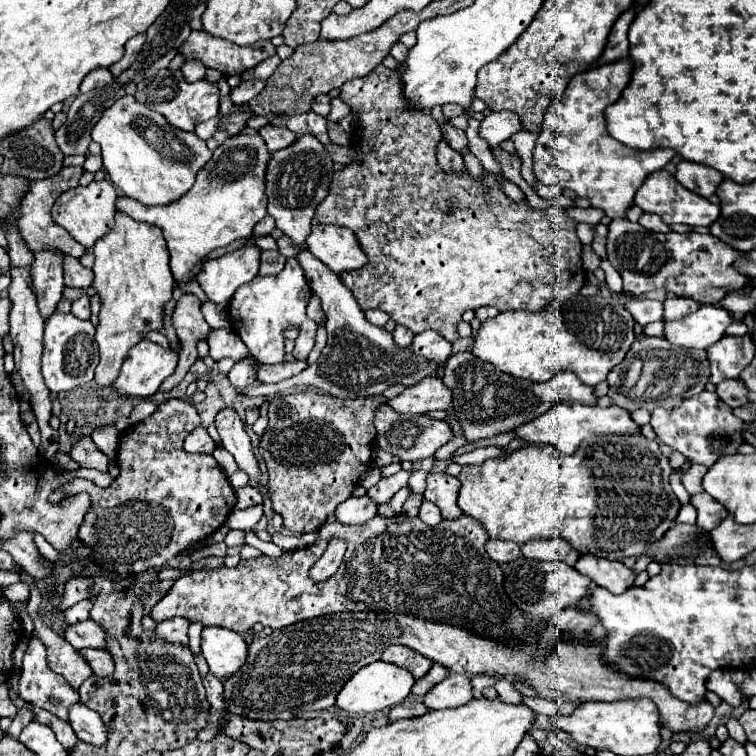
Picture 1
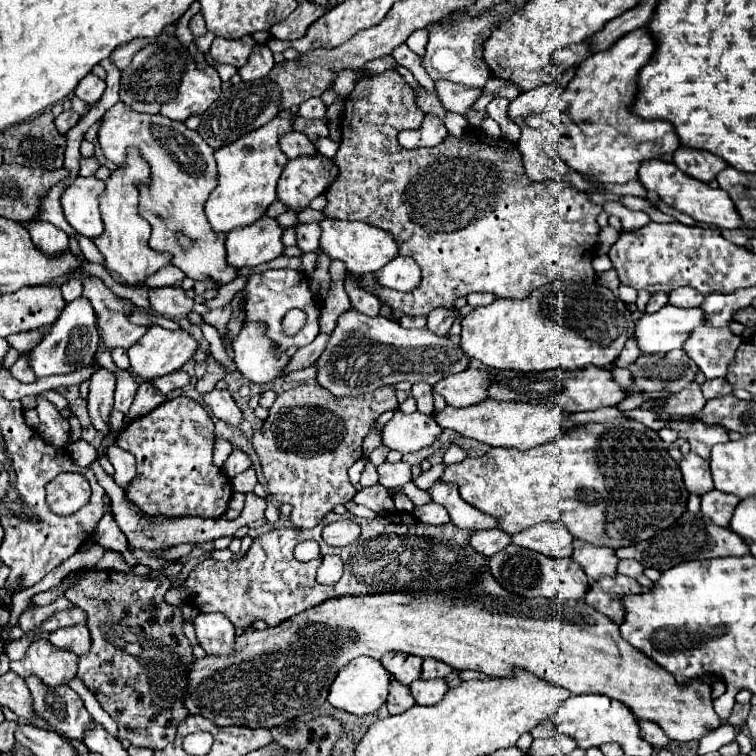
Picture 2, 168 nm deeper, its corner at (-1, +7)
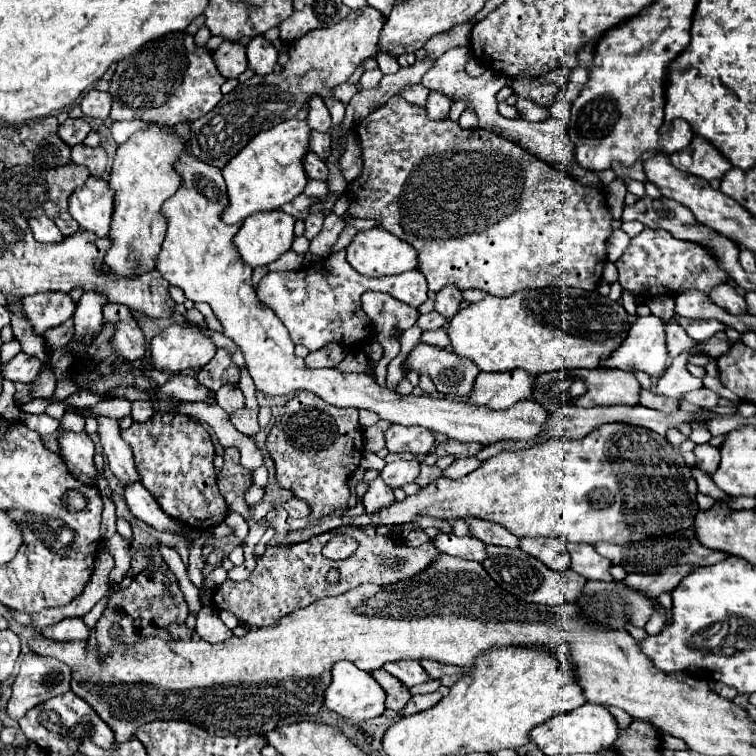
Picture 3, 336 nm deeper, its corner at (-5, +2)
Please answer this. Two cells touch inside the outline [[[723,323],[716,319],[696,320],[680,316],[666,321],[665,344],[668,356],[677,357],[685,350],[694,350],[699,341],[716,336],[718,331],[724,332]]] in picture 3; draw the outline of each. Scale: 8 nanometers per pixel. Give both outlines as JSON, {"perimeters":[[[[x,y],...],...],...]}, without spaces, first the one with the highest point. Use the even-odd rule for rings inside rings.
{"perimeters":[[[[676,316],[675,320],[687,332],[687,335],[696,342],[705,341],[714,335],[716,336],[718,331],[724,332],[726,329],[723,323],[719,323],[716,319],[696,320]]],[[[675,318],[666,321],[665,344],[667,347],[668,356],[677,357],[685,350],[694,350],[697,342],[691,339],[687,332],[676,323]]]]}

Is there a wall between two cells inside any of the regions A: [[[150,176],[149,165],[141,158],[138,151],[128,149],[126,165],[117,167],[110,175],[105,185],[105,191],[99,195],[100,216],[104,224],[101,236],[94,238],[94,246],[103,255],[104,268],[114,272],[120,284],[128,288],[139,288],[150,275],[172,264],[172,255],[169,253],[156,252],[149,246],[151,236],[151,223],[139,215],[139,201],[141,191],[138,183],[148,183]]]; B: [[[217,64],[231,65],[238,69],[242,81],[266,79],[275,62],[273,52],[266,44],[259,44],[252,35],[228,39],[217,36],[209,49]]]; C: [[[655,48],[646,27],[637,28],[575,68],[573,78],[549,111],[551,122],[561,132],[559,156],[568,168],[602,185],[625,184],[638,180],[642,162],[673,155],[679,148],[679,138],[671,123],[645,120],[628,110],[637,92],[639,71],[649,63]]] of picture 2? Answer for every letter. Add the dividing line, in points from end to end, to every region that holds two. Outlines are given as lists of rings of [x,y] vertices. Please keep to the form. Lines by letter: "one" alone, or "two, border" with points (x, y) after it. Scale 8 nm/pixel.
A: one
B: two, border (259, 44), (251, 52), (247, 61), (238, 69)
C: one

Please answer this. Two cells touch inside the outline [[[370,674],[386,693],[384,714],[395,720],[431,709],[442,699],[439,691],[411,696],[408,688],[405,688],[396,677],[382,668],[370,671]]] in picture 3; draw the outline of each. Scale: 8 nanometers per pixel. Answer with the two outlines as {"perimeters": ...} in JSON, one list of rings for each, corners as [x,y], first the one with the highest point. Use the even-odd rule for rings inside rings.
{"perimeters":[[[[384,669],[370,671],[373,679],[381,685],[381,688],[386,693],[385,708],[400,711],[407,705],[407,702],[411,699],[411,694],[408,688],[405,688],[396,677],[389,674]]],[[[435,691],[435,693],[412,695],[403,709],[400,711],[386,709],[384,714],[395,720],[399,720],[400,717],[408,717],[408,715],[415,715],[415,713],[421,713],[421,711],[431,709],[431,707],[437,705],[441,699],[442,694],[439,691]]]]}

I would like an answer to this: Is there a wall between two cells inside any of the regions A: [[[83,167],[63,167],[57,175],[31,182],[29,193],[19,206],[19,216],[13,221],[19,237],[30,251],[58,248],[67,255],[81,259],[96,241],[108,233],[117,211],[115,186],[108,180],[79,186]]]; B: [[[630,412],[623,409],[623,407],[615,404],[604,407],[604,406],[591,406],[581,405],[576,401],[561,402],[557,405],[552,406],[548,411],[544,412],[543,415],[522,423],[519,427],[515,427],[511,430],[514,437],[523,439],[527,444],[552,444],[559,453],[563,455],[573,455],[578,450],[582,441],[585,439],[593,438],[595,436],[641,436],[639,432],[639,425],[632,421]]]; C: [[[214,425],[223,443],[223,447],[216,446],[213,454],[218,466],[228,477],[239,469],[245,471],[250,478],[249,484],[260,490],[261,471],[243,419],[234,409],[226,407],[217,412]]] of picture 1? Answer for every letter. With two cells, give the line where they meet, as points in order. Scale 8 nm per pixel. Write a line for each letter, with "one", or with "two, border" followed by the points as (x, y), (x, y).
A: two, border (78, 186), (68, 188), (53, 203), (50, 215), (54, 221), (88, 250)
B: one
C: two, border (222, 447), (233, 457), (239, 468)

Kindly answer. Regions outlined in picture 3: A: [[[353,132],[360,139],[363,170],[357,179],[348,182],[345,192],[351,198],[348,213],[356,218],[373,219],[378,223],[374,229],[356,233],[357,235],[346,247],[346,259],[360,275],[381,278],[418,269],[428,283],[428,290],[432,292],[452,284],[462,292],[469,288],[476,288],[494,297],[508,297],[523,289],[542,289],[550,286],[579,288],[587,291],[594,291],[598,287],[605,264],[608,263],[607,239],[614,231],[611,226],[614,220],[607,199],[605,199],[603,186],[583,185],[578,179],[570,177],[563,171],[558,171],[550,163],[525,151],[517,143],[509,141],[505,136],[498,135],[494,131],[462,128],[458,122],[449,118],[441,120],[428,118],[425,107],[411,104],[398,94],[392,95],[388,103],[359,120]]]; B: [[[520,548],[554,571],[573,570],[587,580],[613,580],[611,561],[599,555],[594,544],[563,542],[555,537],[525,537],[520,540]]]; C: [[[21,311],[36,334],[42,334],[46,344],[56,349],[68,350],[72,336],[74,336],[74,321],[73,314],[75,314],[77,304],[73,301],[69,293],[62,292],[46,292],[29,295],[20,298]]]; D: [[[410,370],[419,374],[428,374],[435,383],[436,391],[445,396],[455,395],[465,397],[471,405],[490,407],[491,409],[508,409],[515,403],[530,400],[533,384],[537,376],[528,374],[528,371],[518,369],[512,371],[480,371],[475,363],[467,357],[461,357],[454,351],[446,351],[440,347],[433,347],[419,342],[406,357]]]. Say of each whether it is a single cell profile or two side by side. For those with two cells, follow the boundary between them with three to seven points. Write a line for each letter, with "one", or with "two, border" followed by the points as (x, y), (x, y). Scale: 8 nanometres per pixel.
A: two, border (377, 226), (405, 240), (414, 249), (418, 268)
B: two, border (564, 542), (563, 546), (570, 559), (570, 569)
C: two, border (71, 319), (69, 318), (55, 326), (50, 326), (41, 333)
D: two, border (480, 371), (475, 377), (472, 390), (467, 398)

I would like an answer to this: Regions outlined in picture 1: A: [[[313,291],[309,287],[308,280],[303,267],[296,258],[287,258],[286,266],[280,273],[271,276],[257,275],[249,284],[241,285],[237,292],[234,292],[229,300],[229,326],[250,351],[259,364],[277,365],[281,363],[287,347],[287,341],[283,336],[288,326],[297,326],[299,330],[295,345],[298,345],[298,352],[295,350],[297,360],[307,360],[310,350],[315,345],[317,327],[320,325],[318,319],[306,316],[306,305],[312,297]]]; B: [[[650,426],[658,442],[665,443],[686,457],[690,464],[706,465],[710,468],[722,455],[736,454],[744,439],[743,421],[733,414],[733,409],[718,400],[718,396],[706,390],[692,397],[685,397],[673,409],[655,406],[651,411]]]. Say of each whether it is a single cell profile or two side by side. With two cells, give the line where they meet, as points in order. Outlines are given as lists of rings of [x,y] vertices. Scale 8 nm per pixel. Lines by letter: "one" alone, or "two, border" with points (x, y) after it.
A: one
B: one

